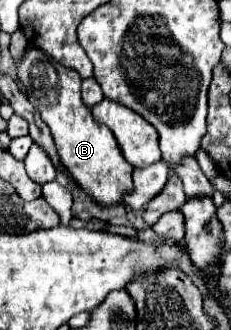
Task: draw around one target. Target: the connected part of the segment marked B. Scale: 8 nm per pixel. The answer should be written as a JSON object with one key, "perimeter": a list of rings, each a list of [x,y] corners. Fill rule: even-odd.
{"perimeter":[[[29,47],[25,59],[17,65],[17,75],[29,101],[39,109],[41,119],[53,135],[61,165],[69,171],[79,189],[103,207],[123,203],[123,197],[131,193],[133,167],[121,155],[109,127],[99,125],[89,107],[83,105],[79,73],[51,61],[51,57],[47,57],[41,49]]]}

